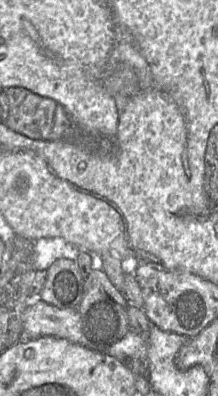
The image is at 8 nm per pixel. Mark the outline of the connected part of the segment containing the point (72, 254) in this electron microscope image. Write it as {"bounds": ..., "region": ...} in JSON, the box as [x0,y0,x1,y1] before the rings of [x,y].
{"bounds":[33,237,79,270],"region":[[[61,237],[40,238],[34,241],[33,266],[35,270],[47,270],[59,258],[76,260],[79,248]]]}

